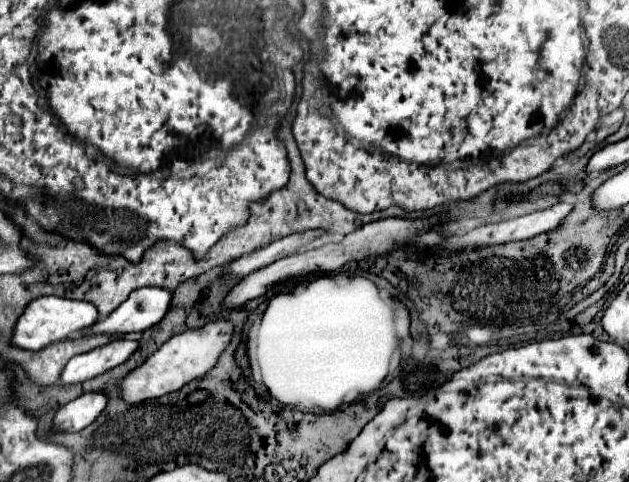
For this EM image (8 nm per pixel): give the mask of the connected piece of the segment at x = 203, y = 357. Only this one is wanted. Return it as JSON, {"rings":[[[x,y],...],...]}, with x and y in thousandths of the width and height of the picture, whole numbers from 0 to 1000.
{"rings":[[[337,664],[337,668],[328,668],[318,680],[296,685],[296,689],[286,689],[286,693],[273,697],[226,759],[210,768],[194,788],[194,826],[203,838],[216,838],[216,834],[229,834],[229,830],[238,830],[238,826],[254,826],[261,817],[280,813],[293,797],[312,788],[312,784],[321,784],[324,776],[331,776],[343,759],[350,734],[366,714],[369,693],[372,693],[369,664]]]}

